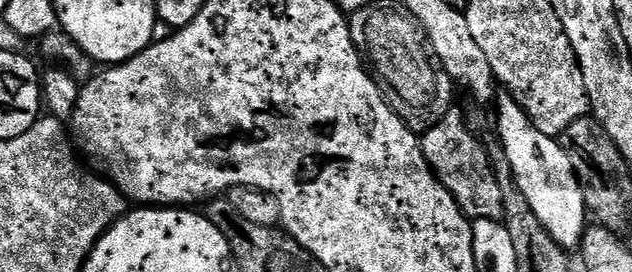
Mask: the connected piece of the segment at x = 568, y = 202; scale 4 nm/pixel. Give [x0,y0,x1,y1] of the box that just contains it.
[494,93,586,249]

